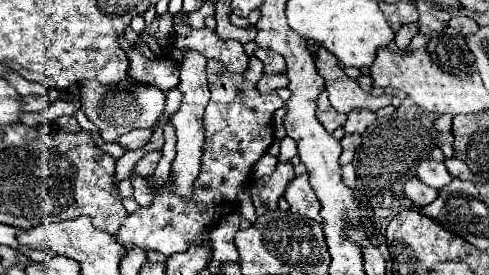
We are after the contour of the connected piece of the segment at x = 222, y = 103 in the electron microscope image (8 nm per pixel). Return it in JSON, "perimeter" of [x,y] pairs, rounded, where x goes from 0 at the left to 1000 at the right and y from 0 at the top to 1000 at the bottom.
{"perimeter":[[[513,204],[509,247],[497,269],[476,269],[440,218],[423,225],[423,291],[427,291],[427,327],[431,327],[431,364],[419,400],[423,524],[415,531],[411,575],[415,625],[399,655],[399,698],[387,735],[350,705],[350,691],[337,669],[329,684],[329,698],[313,720],[313,742],[305,756],[288,756],[288,764],[264,778],[264,793],[256,800],[260,836],[252,836],[252,851],[276,851],[276,880],[284,880],[284,895],[292,895],[292,909],[321,909],[321,916],[333,916],[337,931],[350,931],[362,916],[378,916],[391,887],[415,887],[415,844],[423,844],[431,829],[436,800],[444,800],[448,785],[460,778],[460,742],[476,742],[472,764],[485,756],[485,691],[501,676],[497,662],[513,655],[521,589],[558,524],[562,509],[558,415],[583,378],[564,338],[530,342],[521,327],[521,305],[530,298],[534,276],[538,276],[538,225],[530,225],[530,211],[521,211],[521,204]]]}

